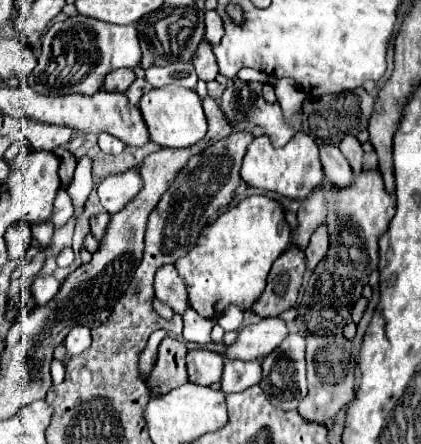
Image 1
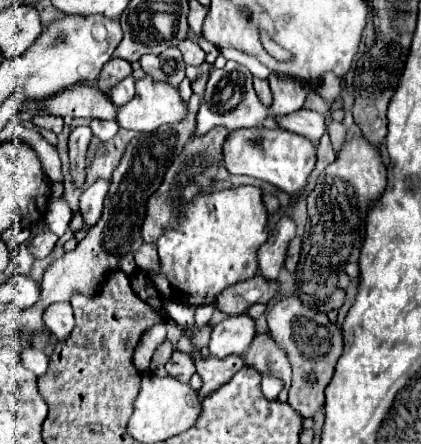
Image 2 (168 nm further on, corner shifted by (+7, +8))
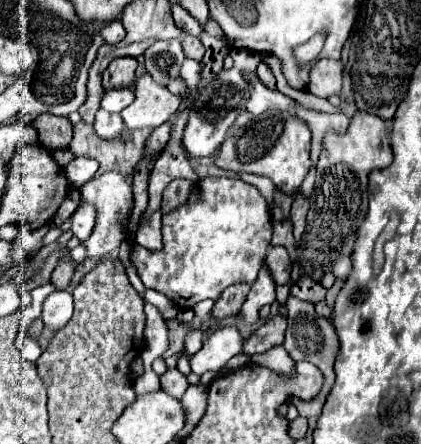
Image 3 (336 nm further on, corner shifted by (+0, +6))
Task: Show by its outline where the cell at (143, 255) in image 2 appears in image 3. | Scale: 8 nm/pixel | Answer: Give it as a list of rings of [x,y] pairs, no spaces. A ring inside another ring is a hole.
[[[155,212],[149,218],[149,224],[147,226],[139,226],[135,242],[139,246],[147,248],[149,252],[163,250],[163,242],[161,242],[161,212]]]

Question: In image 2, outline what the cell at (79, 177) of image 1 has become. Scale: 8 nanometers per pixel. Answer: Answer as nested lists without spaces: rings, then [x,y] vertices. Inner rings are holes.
[[[64,198],[50,200],[48,212],[46,212],[46,220],[48,220],[48,228],[50,228],[56,236],[62,236],[62,234],[68,230],[70,218],[72,218],[72,212],[70,212],[70,208],[68,208],[68,204],[66,204]]]

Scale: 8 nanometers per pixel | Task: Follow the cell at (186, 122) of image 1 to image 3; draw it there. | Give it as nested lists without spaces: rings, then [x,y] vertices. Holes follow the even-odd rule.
[[[149,74],[141,76],[135,84],[135,102],[127,106],[121,116],[129,130],[161,126],[173,112],[177,112],[181,96],[171,94],[165,86],[157,84]]]

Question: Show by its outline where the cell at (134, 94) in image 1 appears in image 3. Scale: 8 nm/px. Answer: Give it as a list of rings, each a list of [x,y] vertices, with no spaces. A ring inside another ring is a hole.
[[[113,88],[113,90],[105,92],[105,96],[101,100],[101,108],[107,112],[121,112],[133,100],[135,100],[135,92],[131,88]]]

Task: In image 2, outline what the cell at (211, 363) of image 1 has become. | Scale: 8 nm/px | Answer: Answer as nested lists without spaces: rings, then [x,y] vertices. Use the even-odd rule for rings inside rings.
[[[174,350],[172,358],[166,364],[166,372],[172,378],[176,378],[176,380],[186,384],[190,380],[190,376],[196,372],[196,366],[194,366],[194,360],[190,358],[190,354],[182,354],[182,352]]]

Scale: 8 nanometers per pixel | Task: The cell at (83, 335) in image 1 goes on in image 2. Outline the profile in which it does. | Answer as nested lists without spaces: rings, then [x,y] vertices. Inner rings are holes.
[[[54,302],[48,310],[44,310],[44,326],[58,340],[66,340],[74,328],[74,314],[68,302]]]

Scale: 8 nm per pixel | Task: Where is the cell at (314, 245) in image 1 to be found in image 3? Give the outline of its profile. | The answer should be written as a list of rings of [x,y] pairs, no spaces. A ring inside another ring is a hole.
[[[271,246],[267,260],[269,270],[277,284],[287,284],[291,280],[291,258],[283,246]]]

